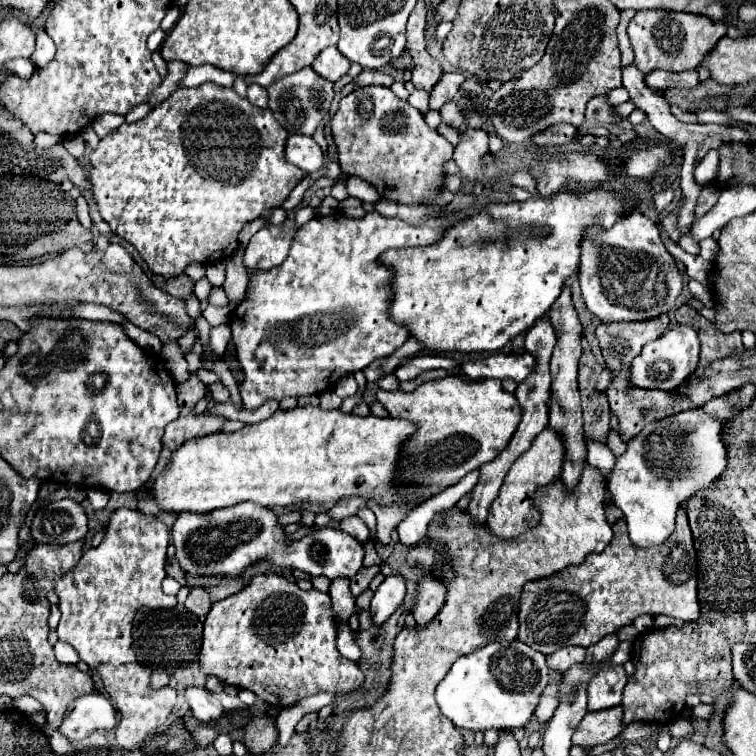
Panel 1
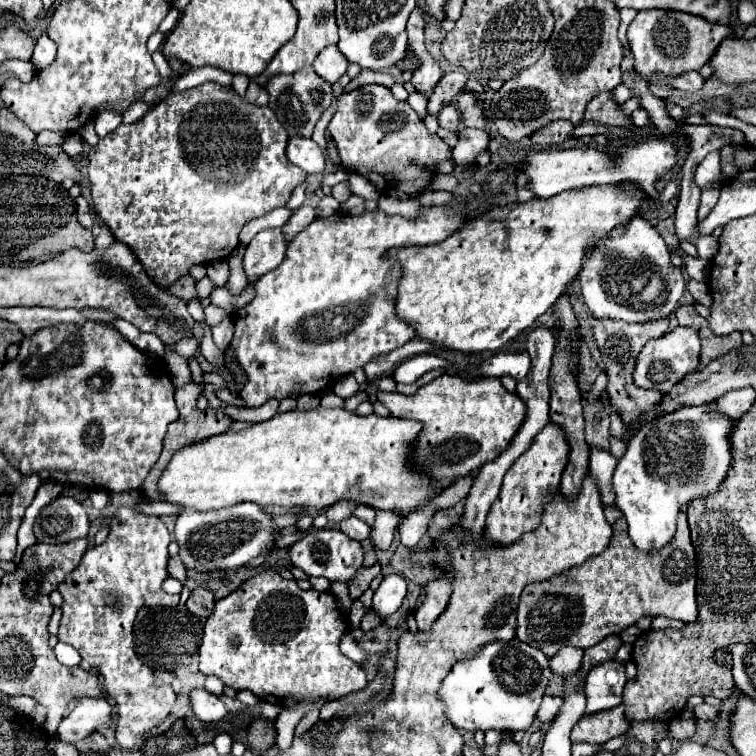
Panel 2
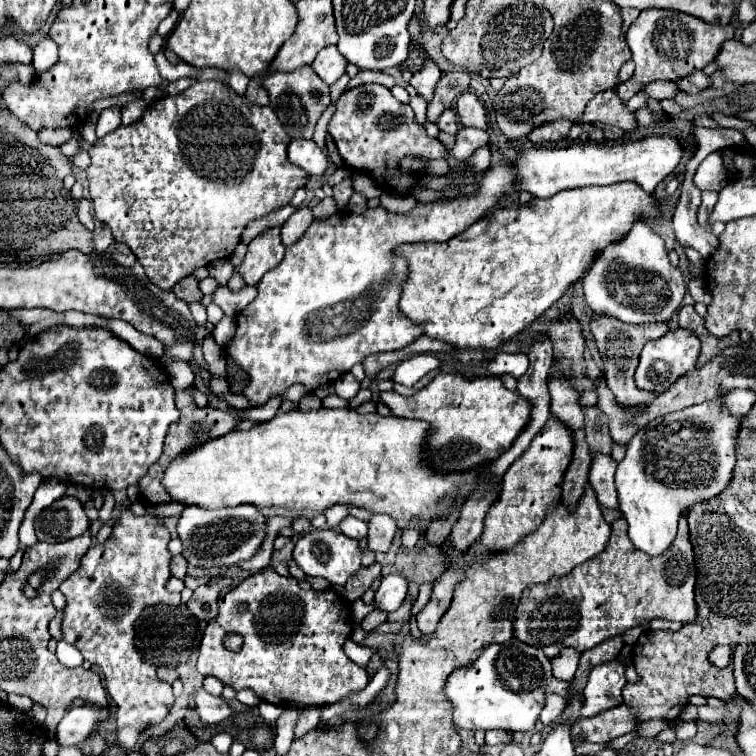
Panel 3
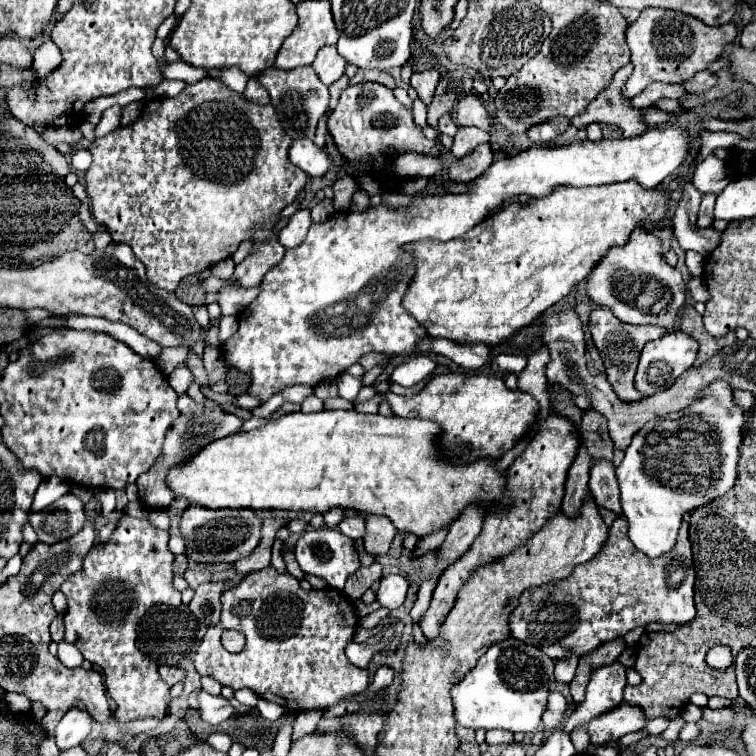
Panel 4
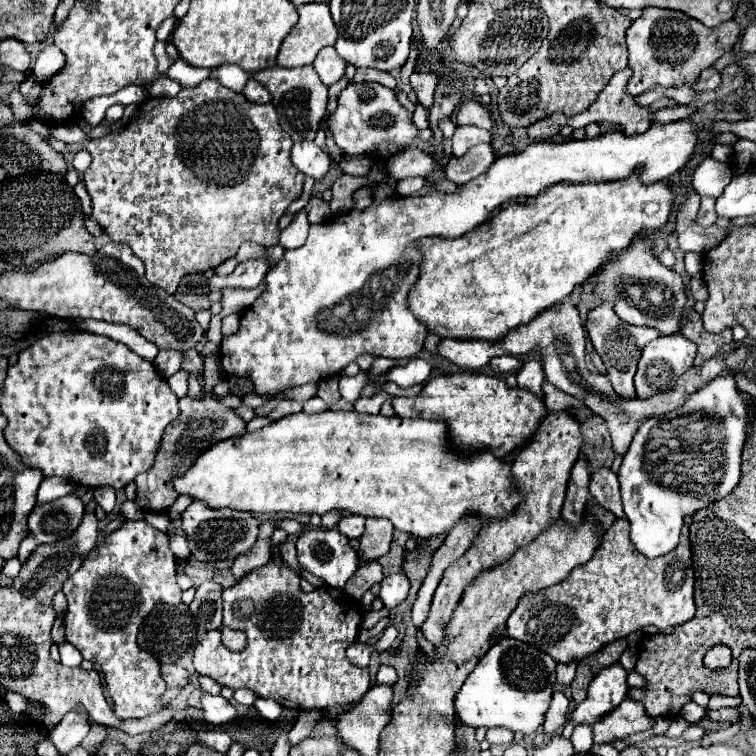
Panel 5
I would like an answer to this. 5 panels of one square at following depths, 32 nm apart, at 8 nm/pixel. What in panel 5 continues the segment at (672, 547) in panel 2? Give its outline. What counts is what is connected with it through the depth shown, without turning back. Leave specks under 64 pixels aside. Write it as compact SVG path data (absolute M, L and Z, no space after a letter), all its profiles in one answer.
M618 518L584 566L576 566L560 584L520 598L506 622L506 636L540 648L556 662L570 664L646 626L666 630L684 624L694 618L694 612L694 570L688 526L684 524L680 544L674 552L650 560L632 548L628 520Z

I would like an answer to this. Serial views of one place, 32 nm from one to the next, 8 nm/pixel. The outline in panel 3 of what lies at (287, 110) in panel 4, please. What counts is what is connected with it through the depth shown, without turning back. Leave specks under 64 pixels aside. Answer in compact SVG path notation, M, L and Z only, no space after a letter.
M302 66L294 72L268 70L262 76L262 86L268 90L270 106L290 138L312 138L318 118L330 106L330 88L320 80L320 76L310 66Z

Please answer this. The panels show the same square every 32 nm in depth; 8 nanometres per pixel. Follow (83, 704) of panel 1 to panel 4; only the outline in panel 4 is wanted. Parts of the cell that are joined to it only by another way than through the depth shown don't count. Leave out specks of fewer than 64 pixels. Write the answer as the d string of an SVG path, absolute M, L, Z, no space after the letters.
M72 708L56 726L54 730L54 742L60 750L70 750L74 746L80 746L84 738L88 736L92 728L92 716L84 710Z

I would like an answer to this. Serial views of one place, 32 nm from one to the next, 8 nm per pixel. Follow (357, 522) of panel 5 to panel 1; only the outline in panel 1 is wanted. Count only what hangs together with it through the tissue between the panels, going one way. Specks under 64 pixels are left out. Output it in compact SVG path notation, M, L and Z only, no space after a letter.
M350 516L350 518L344 518L340 522L340 530L354 536L358 542L366 542L370 538L370 530L368 526L358 518L358 516Z

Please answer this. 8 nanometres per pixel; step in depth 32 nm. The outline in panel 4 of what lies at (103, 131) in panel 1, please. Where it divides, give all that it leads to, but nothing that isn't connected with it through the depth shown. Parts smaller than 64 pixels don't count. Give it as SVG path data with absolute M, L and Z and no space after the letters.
M112 106L112 108L108 108L104 112L102 120L100 120L94 130L96 138L104 137L104 134L108 134L108 132L112 132L112 130L116 130L120 126L120 112L122 112L120 106Z

